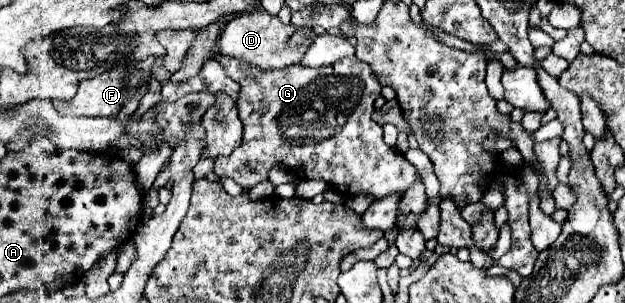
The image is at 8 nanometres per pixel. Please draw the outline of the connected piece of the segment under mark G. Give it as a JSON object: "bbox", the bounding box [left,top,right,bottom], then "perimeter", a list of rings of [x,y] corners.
{"bbox":[213,56,421,202],"perimeter":[[[217,56],[225,72],[241,84],[241,94],[237,100],[239,118],[243,122],[243,142],[227,158],[217,158],[213,172],[217,176],[227,176],[235,180],[245,192],[267,180],[267,174],[275,166],[289,166],[291,172],[301,178],[319,178],[329,186],[337,186],[343,196],[371,196],[375,202],[393,194],[405,194],[417,180],[421,180],[417,168],[405,160],[393,148],[383,142],[383,130],[371,120],[373,102],[381,94],[381,84],[373,76],[367,64],[361,64],[355,56],[341,60],[329,68],[305,68],[301,64],[287,66],[273,72],[249,72],[249,68],[239,68],[241,62]]]}

